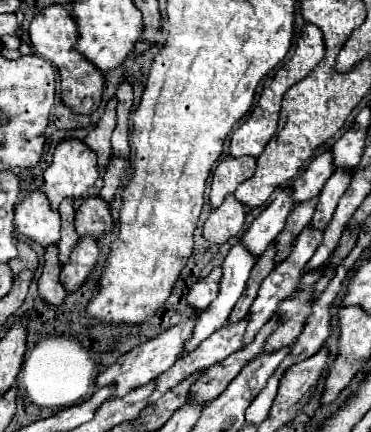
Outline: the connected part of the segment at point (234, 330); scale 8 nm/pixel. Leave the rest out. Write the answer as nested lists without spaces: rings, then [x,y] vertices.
[[[246,316],[246,318],[238,320],[238,322],[228,322],[226,326],[222,326],[214,334],[210,334],[206,340],[202,340],[196,350],[184,354],[170,370],[160,374],[156,378],[156,390],[150,396],[148,404],[154,404],[158,398],[162,398],[170,388],[174,388],[178,382],[182,382],[192,372],[206,370],[212,364],[222,362],[224,358],[228,358],[236,350],[242,350],[248,320],[250,318]]]

